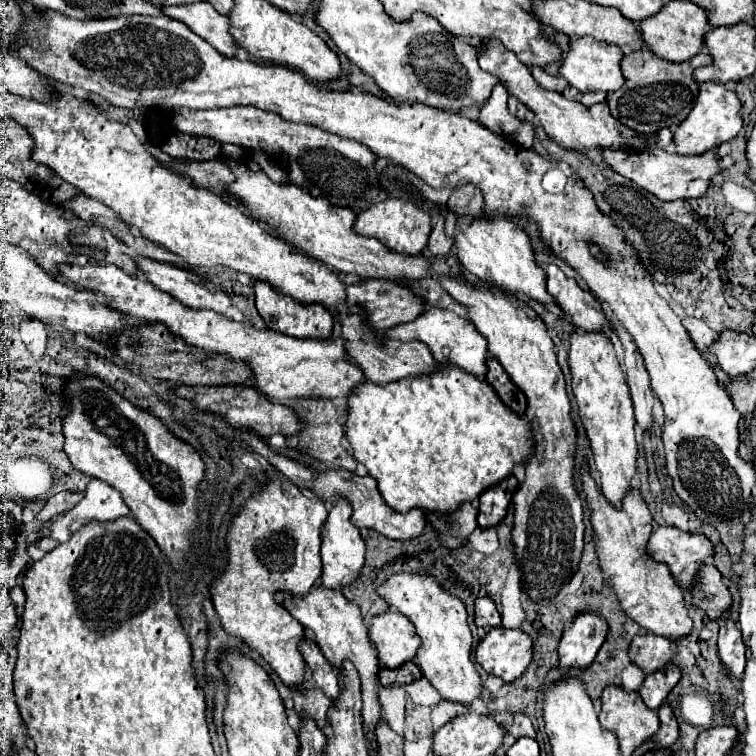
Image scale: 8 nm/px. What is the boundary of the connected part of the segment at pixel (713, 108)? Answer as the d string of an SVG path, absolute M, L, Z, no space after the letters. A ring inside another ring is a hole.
M700 84L700 92L696 98L694 108L686 116L684 122L674 130L674 144L676 152L684 156L696 156L704 154L708 150L714 150L718 144L732 140L742 128L740 118L740 100L736 98L734 90L726 90L724 84Z

